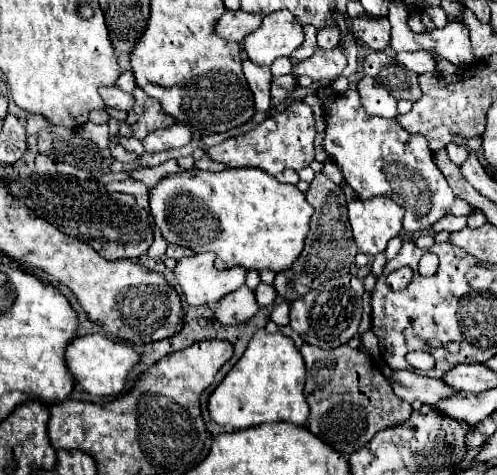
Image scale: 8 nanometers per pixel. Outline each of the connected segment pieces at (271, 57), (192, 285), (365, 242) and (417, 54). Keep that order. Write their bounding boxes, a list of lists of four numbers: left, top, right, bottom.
[[244,11,304,65],[174,253,246,305],[348,197,404,255],[396,51,436,73]]

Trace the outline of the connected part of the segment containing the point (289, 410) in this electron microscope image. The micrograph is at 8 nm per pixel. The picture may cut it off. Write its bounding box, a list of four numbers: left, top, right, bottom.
[208,329,308,431]

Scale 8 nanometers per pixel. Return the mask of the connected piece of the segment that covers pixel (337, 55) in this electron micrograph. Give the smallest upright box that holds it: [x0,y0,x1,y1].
[292,49,346,81]

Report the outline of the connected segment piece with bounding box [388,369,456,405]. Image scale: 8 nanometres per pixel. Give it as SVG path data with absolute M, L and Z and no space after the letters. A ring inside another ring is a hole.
M392 369L392 375L388 381L394 387L394 393L408 403L414 403L418 399L420 403L430 405L430 403L436 403L440 397L448 397L456 393L456 389L444 385L444 381L416 375L414 371Z

